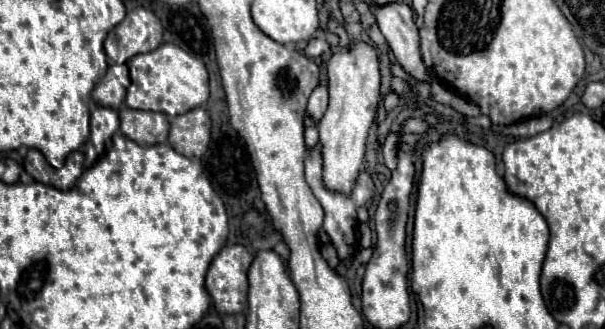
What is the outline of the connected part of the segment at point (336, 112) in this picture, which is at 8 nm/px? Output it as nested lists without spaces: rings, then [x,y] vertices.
[[[351,44],[351,52],[333,54],[327,62],[329,74],[329,108],[319,122],[321,156],[323,156],[323,184],[331,192],[351,194],[357,176],[365,168],[365,152],[369,128],[375,120],[379,104],[379,62],[377,50],[369,44]]]

